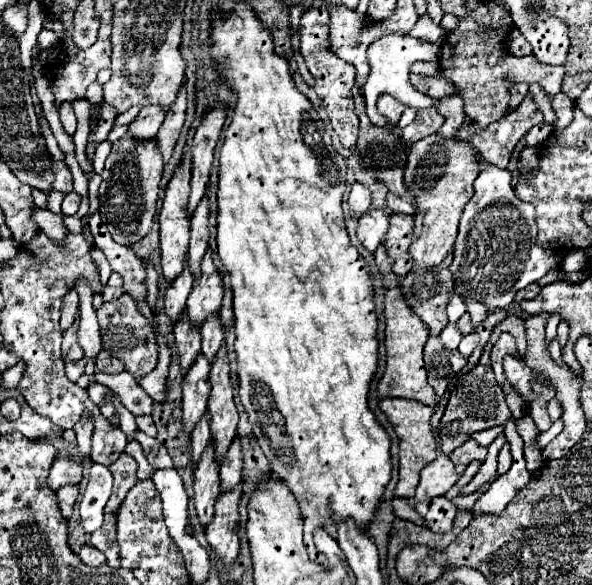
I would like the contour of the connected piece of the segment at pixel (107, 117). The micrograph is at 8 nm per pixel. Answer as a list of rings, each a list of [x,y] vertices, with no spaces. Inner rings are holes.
[[[103,104],[103,114],[101,114],[101,118],[99,118],[99,122],[97,122],[97,130],[95,130],[95,134],[89,138],[89,142],[87,142],[87,154],[89,154],[89,156],[93,156],[97,144],[101,144],[103,140],[107,140],[107,134],[109,134],[111,128],[113,128],[115,116],[117,116],[117,112],[113,112],[107,104]]]

